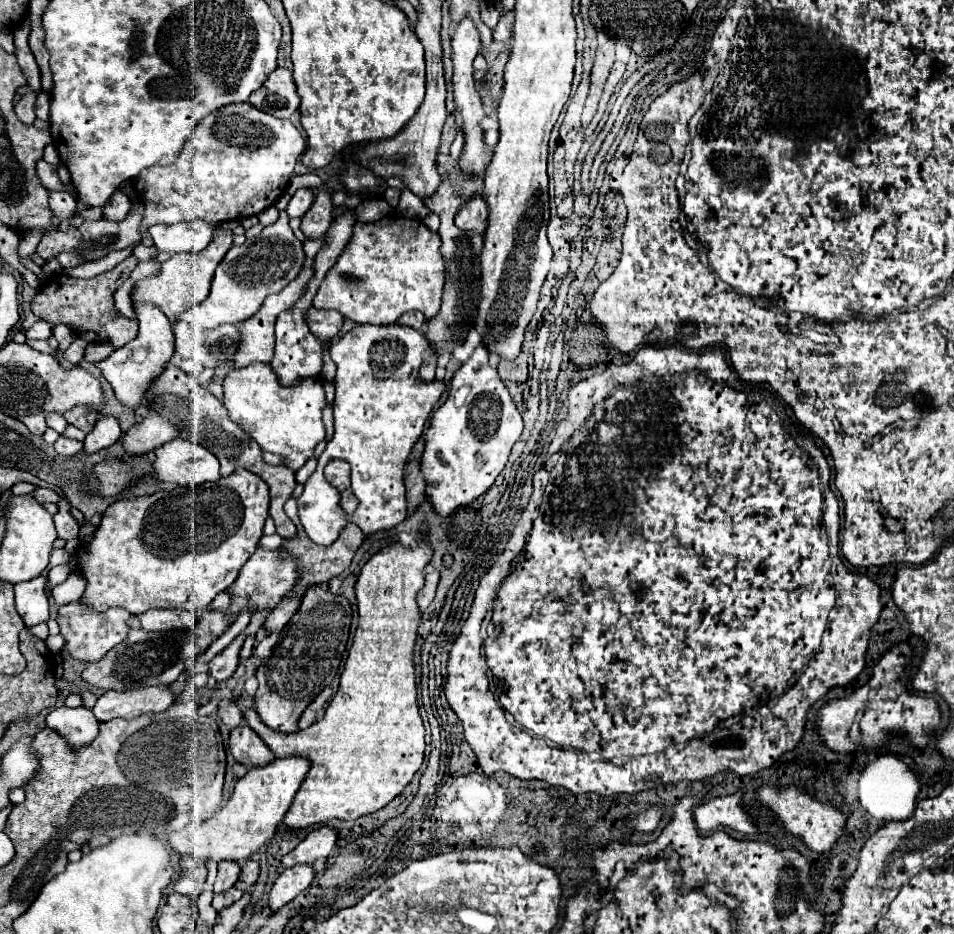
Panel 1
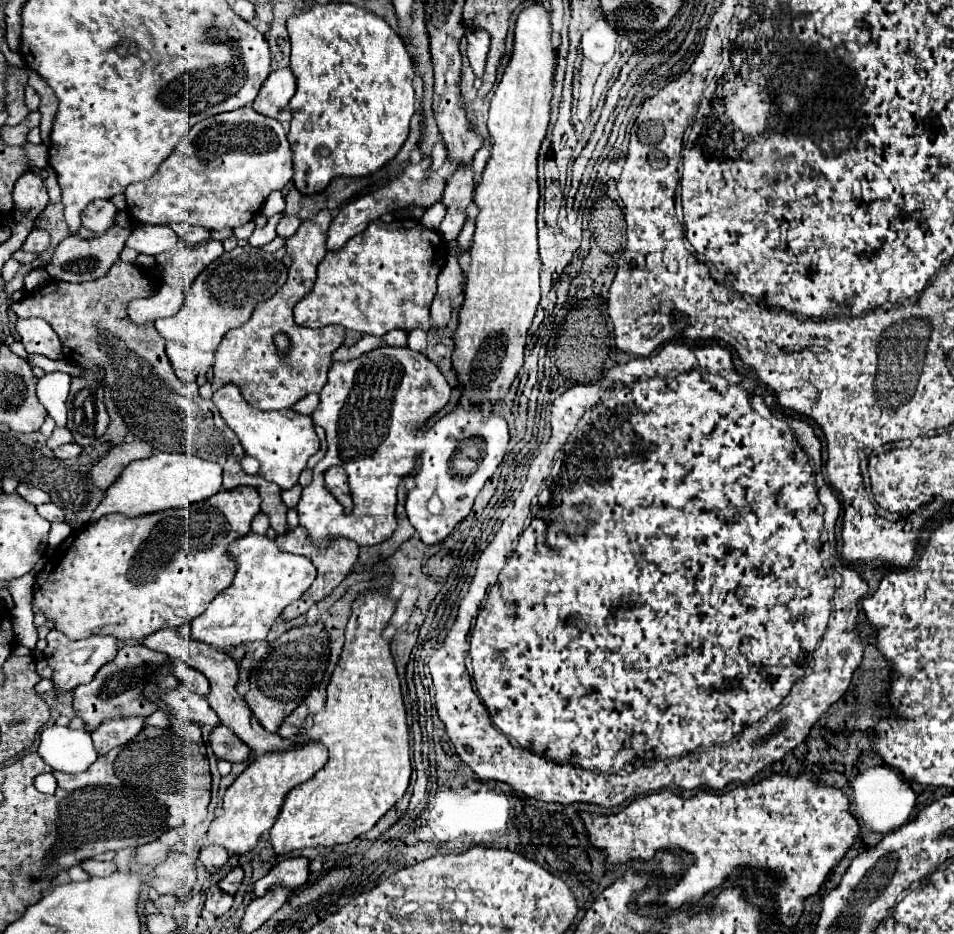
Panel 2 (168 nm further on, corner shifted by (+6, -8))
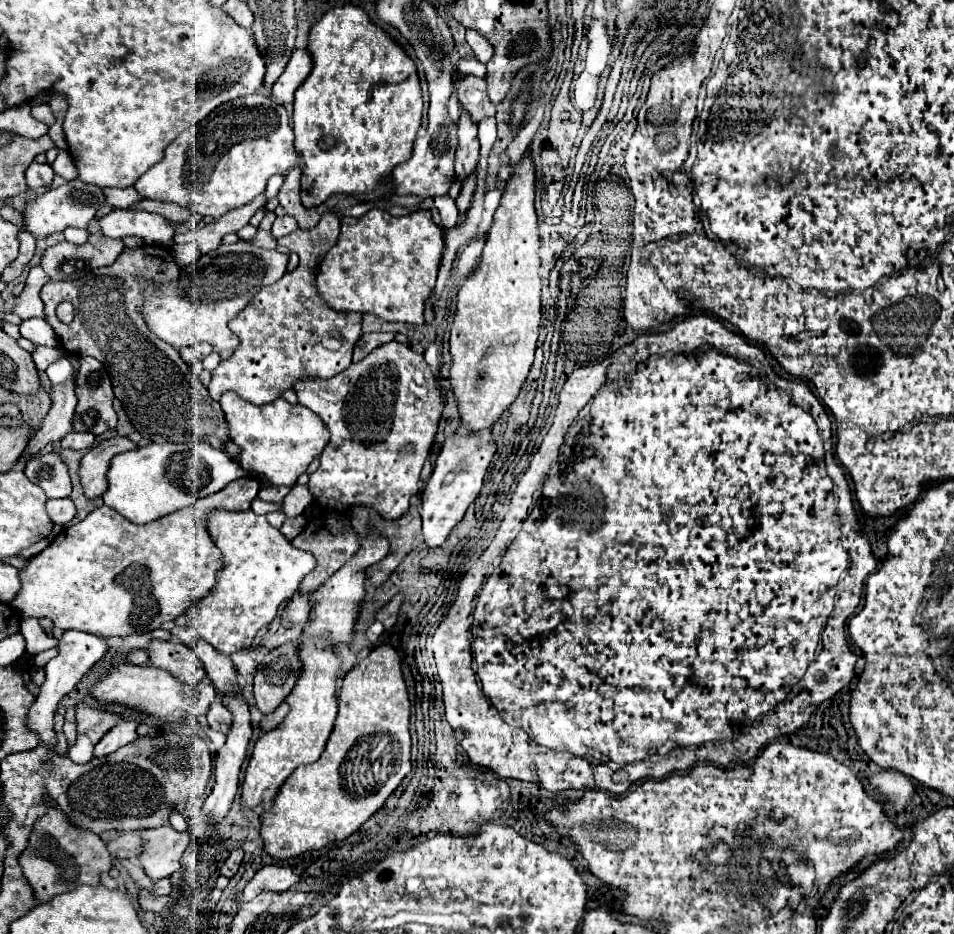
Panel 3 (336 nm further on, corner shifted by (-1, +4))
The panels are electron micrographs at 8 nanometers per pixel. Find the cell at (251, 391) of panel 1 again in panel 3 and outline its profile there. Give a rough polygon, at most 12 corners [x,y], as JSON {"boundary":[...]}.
{"boundary":[[284,398],[220,404],[240,466],[294,486],[330,438]]}

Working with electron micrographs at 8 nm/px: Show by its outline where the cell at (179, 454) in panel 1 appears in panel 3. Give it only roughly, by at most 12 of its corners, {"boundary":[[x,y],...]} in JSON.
{"boundary":[[206,442],[116,454],[104,504],[136,524],[244,470]]}

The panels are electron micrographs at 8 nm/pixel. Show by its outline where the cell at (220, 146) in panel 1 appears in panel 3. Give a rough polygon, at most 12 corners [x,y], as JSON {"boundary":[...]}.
{"boundary":[[268,96],[220,104],[136,180],[220,218],[298,166]]}

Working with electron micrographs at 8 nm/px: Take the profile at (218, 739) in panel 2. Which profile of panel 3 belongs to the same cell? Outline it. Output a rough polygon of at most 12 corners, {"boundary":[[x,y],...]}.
{"boundary":[[214,700],[206,714],[212,730],[228,734],[232,712]]}

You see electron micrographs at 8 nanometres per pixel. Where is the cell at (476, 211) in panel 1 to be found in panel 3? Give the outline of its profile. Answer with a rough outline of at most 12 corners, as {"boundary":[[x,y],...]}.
{"boundary":[[466,112],[458,120],[456,178],[466,180],[478,162],[478,126]]}

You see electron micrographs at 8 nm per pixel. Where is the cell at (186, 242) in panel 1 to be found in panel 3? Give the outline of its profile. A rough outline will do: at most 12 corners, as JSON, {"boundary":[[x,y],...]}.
{"boundary":[[112,210],[98,220],[110,238],[140,236],[170,246],[174,228],[160,214]]}

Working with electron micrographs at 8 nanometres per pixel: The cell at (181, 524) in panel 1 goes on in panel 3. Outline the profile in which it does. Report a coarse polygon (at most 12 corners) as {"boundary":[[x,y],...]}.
{"boundary":[[240,478],[132,524],[104,504],[20,570],[10,604],[60,630],[152,632],[208,596],[208,512]]}

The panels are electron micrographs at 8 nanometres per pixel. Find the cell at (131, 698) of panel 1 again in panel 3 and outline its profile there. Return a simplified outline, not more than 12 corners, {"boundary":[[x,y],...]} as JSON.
{"boundary":[[136,720],[116,724],[94,746],[106,756],[136,738]]}

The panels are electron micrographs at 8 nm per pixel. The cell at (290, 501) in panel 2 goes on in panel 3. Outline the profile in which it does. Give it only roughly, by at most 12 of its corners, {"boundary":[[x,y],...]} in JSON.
{"boundary":[[296,484],[286,494],[282,510],[298,516],[310,506],[308,486]]}

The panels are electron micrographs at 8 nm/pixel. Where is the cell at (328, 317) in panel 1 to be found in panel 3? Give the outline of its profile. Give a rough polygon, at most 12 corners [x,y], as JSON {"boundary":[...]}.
{"boundary":[[340,216],[278,240],[300,264],[228,326],[240,344],[212,370],[268,404],[352,364],[362,314],[314,288]]}

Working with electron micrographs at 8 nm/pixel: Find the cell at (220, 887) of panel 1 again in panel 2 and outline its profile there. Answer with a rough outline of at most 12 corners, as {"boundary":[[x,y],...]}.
{"boundary":[[217,844],[201,846],[201,864],[213,874],[229,860]]}

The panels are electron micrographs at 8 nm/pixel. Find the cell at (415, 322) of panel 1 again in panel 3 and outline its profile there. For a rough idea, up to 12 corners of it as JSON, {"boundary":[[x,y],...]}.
{"boundary":[[394,332],[362,334],[352,362],[360,362],[374,348],[392,342]]}

